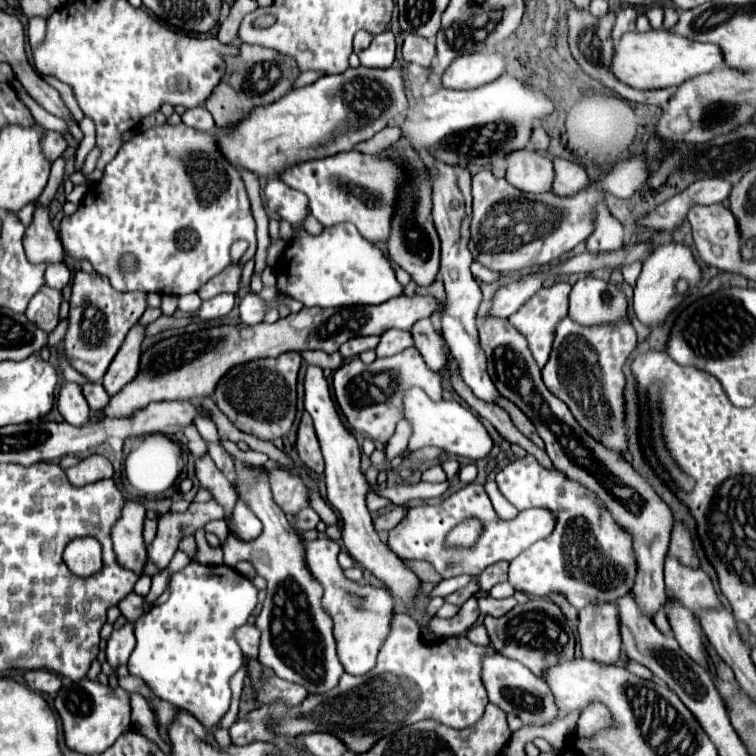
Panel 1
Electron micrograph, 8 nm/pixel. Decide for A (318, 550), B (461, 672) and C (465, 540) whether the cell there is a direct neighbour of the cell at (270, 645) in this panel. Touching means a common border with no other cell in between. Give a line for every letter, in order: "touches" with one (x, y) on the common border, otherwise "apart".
A: touches (323, 607)
B: touches (331, 689)
C: apart

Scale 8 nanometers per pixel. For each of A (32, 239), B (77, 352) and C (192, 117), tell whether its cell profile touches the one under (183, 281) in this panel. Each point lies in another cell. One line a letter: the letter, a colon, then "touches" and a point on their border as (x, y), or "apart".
A: touches (60, 240)
B: touches (116, 288)
C: touches (194, 128)

